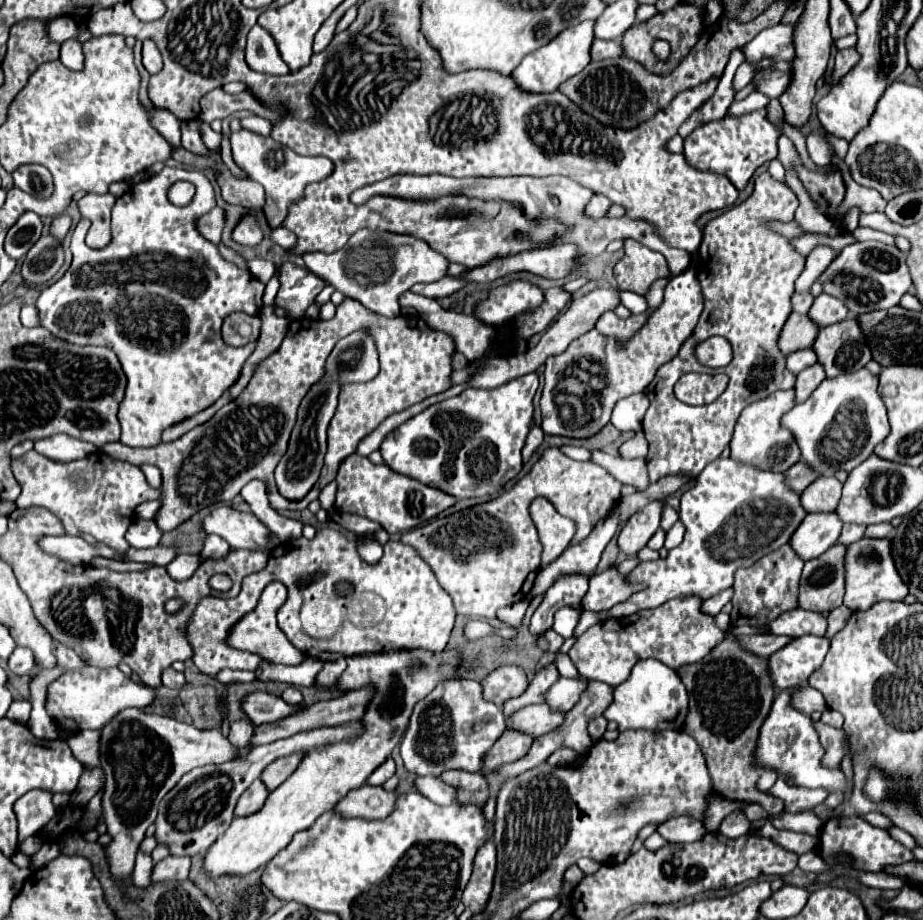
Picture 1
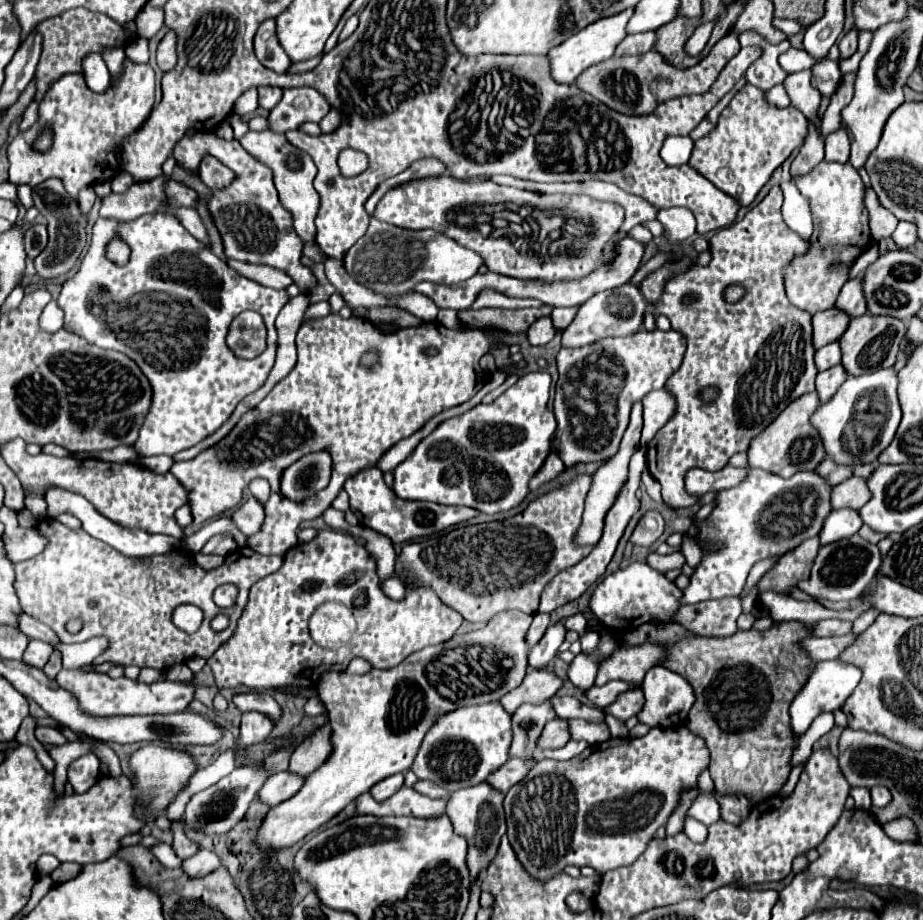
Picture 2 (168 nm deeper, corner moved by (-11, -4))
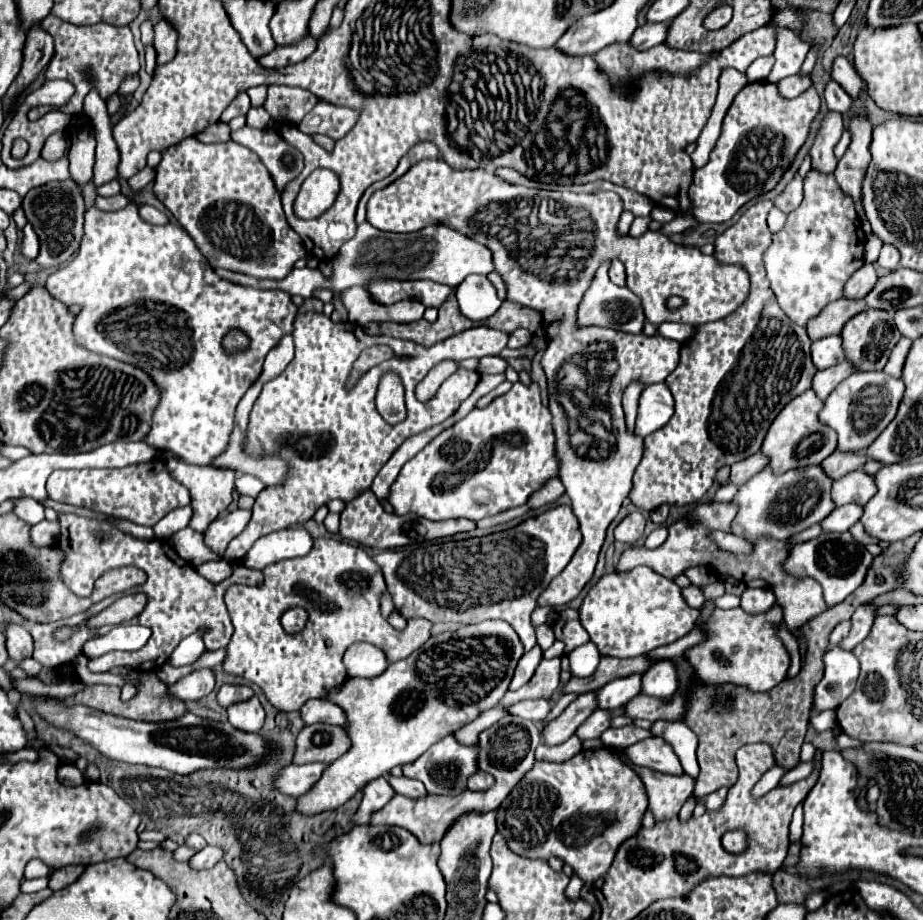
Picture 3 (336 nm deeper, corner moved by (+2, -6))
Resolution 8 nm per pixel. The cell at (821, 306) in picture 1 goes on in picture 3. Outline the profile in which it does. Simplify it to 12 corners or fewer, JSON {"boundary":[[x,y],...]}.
{"boundary":[[871,263],[857,269],[843,287],[845,299],[863,299],[877,281]]}

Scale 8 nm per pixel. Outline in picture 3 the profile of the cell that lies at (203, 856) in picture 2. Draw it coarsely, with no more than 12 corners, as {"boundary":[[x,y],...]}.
{"boundary":[[219,847],[197,851],[189,865],[193,869],[211,869],[221,861]]}

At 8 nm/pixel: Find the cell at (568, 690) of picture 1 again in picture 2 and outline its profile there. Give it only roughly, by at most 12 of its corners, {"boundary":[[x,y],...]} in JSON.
{"boundary":[[608,681],[586,691],[594,705],[606,709],[620,693],[636,689],[628,681]]}

